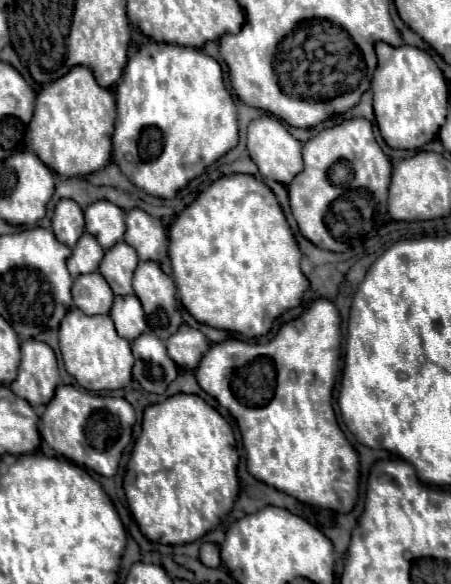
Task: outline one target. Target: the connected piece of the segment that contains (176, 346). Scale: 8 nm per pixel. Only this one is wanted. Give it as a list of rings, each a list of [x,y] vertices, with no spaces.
[[[181,324],[177,334],[173,334],[169,340],[167,340],[167,350],[169,350],[169,356],[181,366],[181,368],[197,368],[197,362],[201,360],[201,356],[209,350],[209,342],[207,338],[187,326],[187,324]]]

